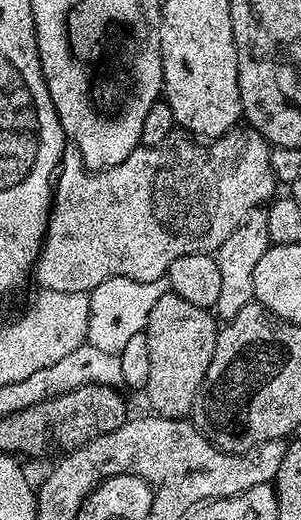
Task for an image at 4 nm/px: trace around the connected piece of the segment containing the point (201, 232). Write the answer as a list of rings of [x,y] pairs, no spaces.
[[[241,129],[228,130],[223,137],[210,141],[208,144],[202,144],[189,136],[181,136],[185,138],[174,137],[168,142],[160,142],[157,146],[140,145],[135,152],[131,152],[131,156],[127,156],[127,160],[123,160],[123,164],[115,164],[111,168],[96,172],[85,167],[79,148],[75,148],[72,144],[66,145],[61,157],[61,165],[55,175],[53,205],[49,212],[49,225],[45,227],[45,241],[41,243],[41,254],[37,258],[35,267],[35,279],[37,278],[38,282],[36,285],[42,290],[50,289],[53,292],[77,292],[88,295],[100,282],[111,277],[130,277],[131,280],[151,282],[157,278],[166,277],[171,264],[175,260],[179,260],[179,256],[213,254],[217,251],[223,244],[223,240],[227,240],[227,236],[231,236],[231,232],[235,232],[237,225],[252,210],[264,207],[274,197],[275,191],[273,189],[278,189],[279,186],[271,168],[271,156],[269,155],[271,147],[269,143],[258,130]]]

